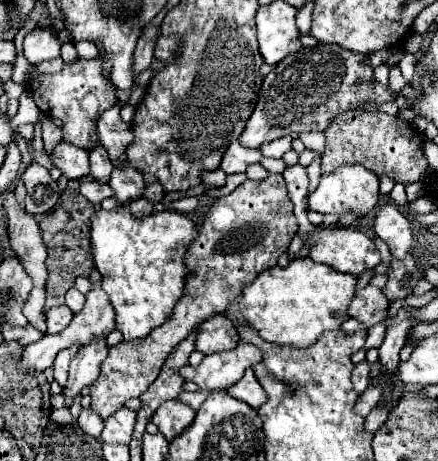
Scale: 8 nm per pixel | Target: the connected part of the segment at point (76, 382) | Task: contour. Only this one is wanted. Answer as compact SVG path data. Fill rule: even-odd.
M105 338L93 340L93 342L89 342L89 344L85 344L85 346L79 348L77 356L71 360L67 386L63 388L65 408L71 408L75 396L81 392L83 386L93 384L97 380L99 366L107 358L107 352L109 352L109 348L105 344Z

